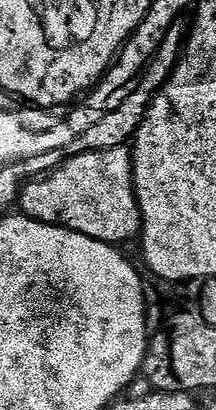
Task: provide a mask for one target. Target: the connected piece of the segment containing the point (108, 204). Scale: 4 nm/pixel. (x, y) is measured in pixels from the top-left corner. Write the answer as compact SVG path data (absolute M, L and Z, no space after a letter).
M125 145L79 153L19 189L20 212L44 225L57 225L114 247L134 240L141 212L133 191L133 155Z

